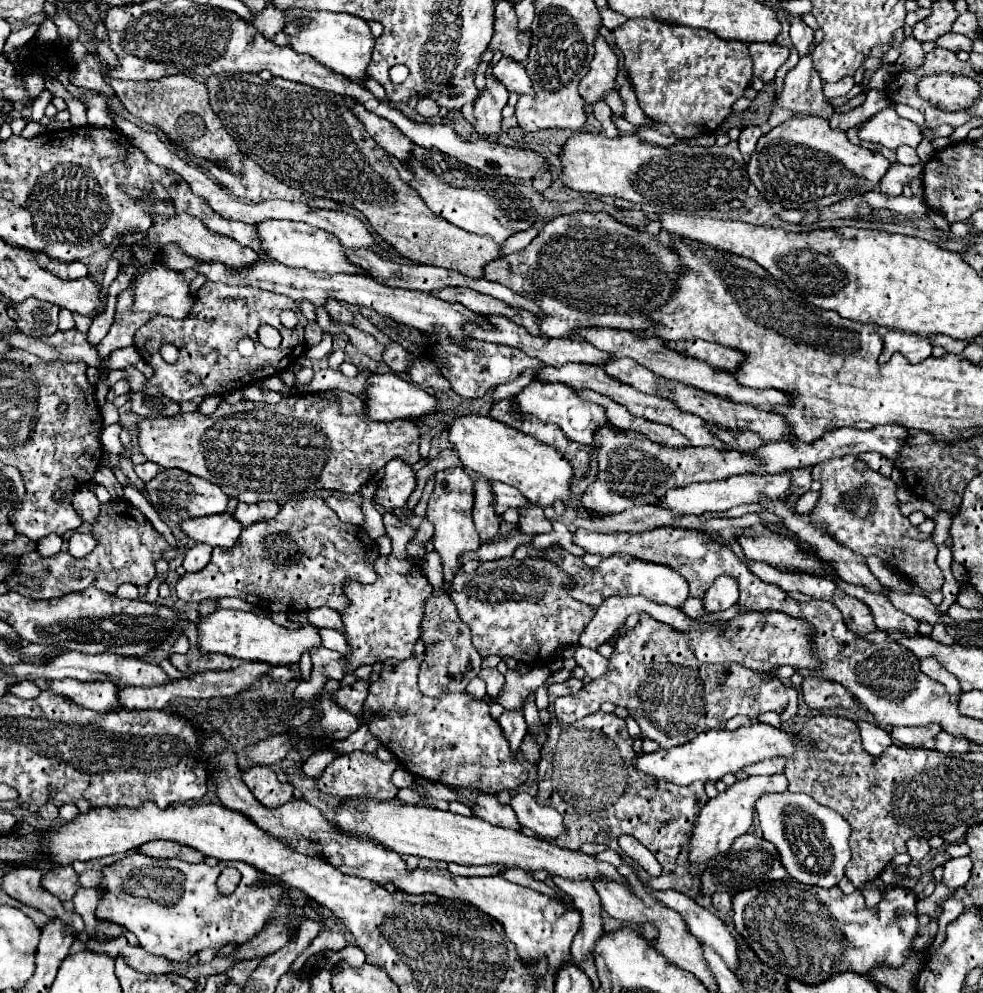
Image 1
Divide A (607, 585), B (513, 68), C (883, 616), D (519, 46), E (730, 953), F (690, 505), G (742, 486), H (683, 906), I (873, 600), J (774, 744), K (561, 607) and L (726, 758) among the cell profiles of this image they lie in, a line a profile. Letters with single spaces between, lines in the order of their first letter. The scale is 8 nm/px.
A
B
C I
D
E H
F G
J L
K

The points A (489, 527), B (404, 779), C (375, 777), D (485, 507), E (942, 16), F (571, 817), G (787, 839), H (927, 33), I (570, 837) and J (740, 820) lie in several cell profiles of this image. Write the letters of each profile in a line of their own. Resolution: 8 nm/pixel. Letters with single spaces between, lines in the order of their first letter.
A D
B
C
E H
F I
G
J

